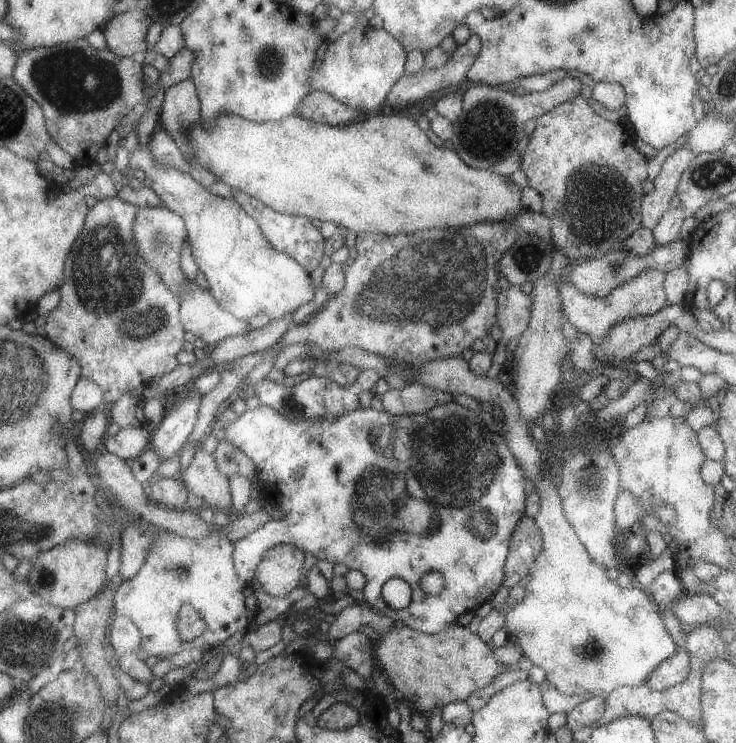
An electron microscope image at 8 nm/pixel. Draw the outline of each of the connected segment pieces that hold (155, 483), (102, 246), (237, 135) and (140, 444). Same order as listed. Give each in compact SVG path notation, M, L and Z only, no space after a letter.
M182 475L173 477L150 478L144 483L147 495L152 501L160 506L168 506L186 510L188 505L188 494L190 489L184 482Z
M122 199L99 201L90 211L85 232L67 262L66 282L60 306L50 314L44 326L47 337L66 348L83 366L83 378L92 379L106 389L106 402L112 406L128 391L142 391L158 377L171 373L184 350L185 324L181 317L181 300L140 254L134 225L141 207Z
M393 111L389 114L375 112L365 115L365 117L356 120L354 123L340 126L329 125L328 123L320 124L320 122L308 120L304 116L290 116L290 118L284 118L284 120L278 120L278 122L270 122L270 124L256 124L256 122L246 120L243 116L223 115L213 129L207 129L200 122L190 136L193 138L191 143L195 148L198 164L216 171L221 176L222 181L226 181L236 190L258 197L262 202L283 213L302 215L311 219L318 218L321 221L334 220L336 224L346 226L343 229L350 228L356 230L357 233L384 232L384 234L398 234L398 232L406 232L406 234L412 234L416 230L430 230L432 226L444 230L444 228L472 227L478 223L508 223L513 220L513 217L515 222L516 216L523 208L521 203L523 189L520 186L514 184L507 176L500 176L500 174L492 172L490 169L479 169L467 165L456 150L450 150L444 146L434 146L428 140L426 131L418 128L414 120L401 115L399 111Z
M128 427L121 429L117 435L108 437L104 450L121 456L124 460L133 461L151 448L153 432L146 427Z

